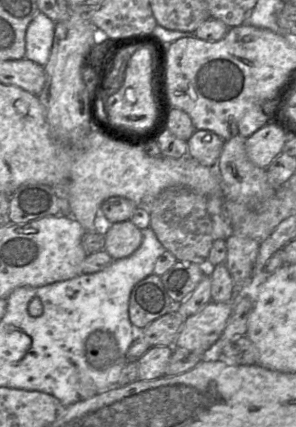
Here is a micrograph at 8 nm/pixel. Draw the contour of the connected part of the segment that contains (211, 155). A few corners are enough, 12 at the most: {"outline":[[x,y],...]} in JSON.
{"outline":[[210,130],[187,140],[188,156],[214,166],[225,140]]}

